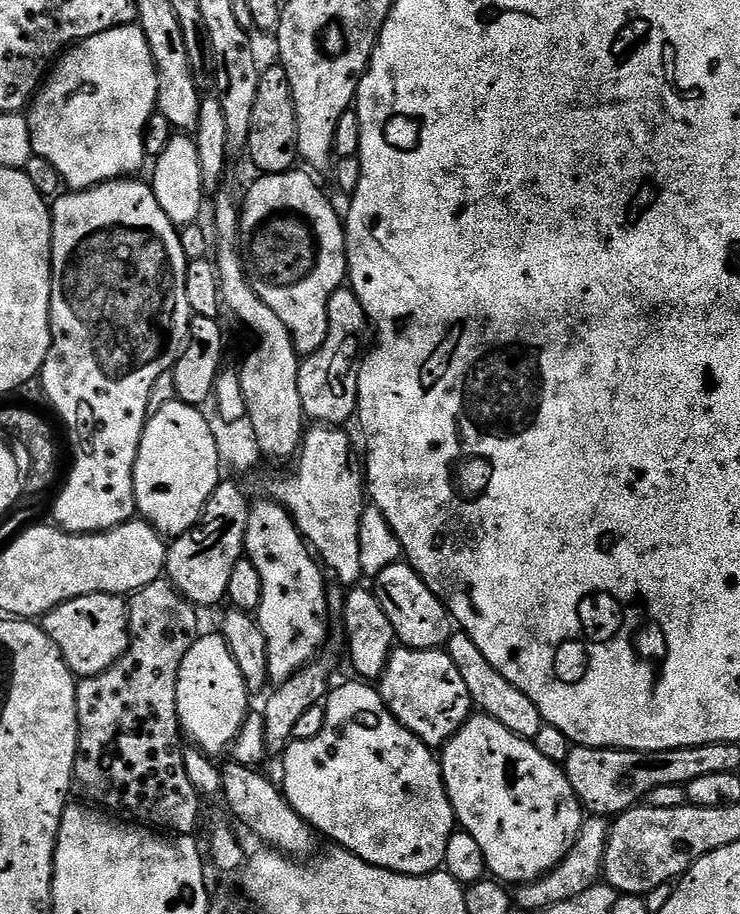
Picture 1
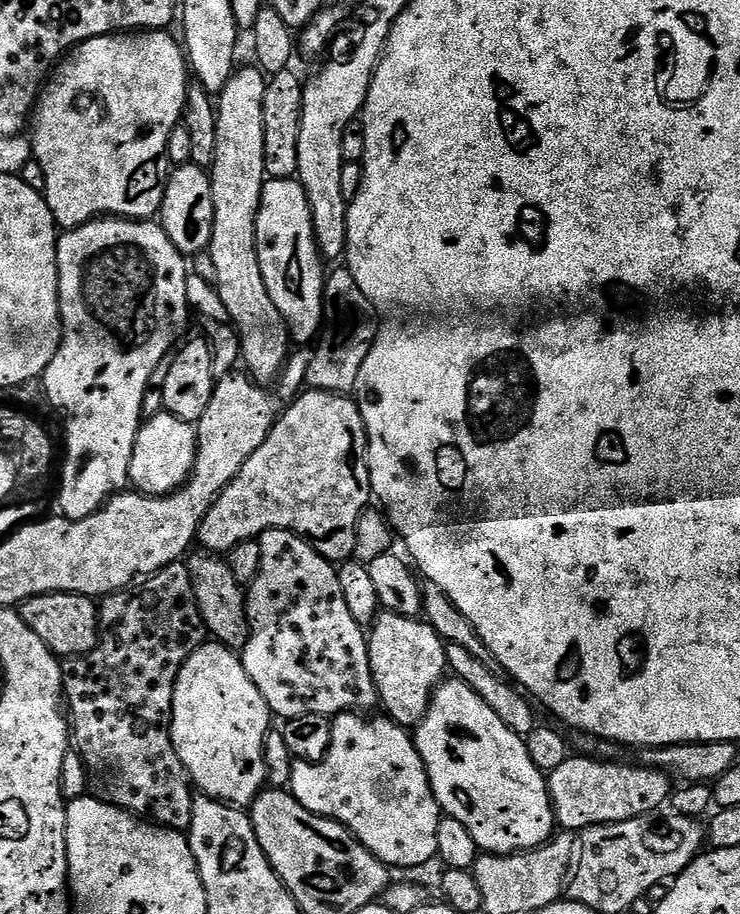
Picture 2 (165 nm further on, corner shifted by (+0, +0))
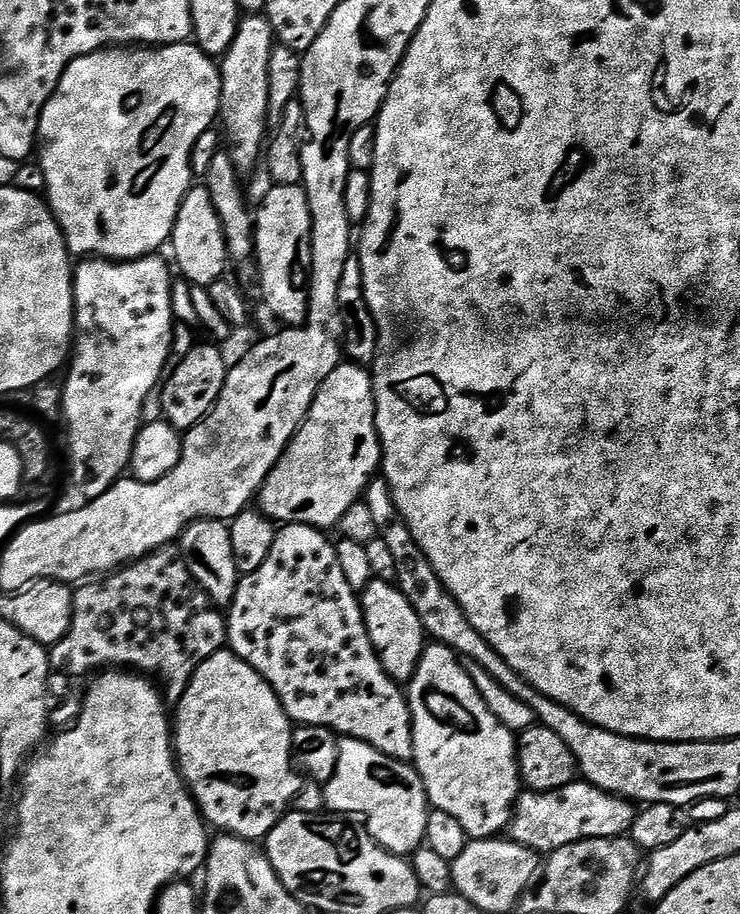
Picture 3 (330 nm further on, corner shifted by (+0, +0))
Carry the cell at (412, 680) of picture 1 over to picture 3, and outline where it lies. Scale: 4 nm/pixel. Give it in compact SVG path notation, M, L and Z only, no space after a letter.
M374 578L364 588L364 591L359 593L359 598L360 609L366 622L366 634L370 634L370 642L378 654L378 662L382 662L382 670L391 680L395 680L397 684L401 686L407 685L426 647L426 633L422 622L418 622L418 614L414 614L414 609L410 606L410 602L406 602L406 594L402 594L395 583L387 580Z

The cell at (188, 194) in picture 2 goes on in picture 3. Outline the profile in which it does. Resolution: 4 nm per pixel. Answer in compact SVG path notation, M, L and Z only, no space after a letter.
M194 186L181 202L172 231L171 248L176 255L176 264L180 267L179 275L193 286L210 285L227 273L224 271L230 268L230 261L226 238L222 222L218 218L218 210L214 210L214 198L210 198L208 188Z

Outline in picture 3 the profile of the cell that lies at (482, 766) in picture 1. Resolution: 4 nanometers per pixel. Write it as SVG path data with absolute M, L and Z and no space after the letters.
M429 643L406 685L408 709L412 712L414 750L411 763L422 778L428 803L435 811L451 814L466 830L469 840L496 838L512 823L512 810L522 791L517 737L482 702L482 694L462 670L461 657L445 644Z

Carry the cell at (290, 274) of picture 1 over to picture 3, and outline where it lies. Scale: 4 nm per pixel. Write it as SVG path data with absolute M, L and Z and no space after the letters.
M281 184L269 187L269 192L265 194L264 201L260 204L260 209L257 207L254 212L254 227L256 230L256 250L254 253L254 264L255 267L258 269L258 276L260 272L260 292L264 295L264 304L266 307L269 308L270 311L273 312L274 315L277 316L278 319L281 321L279 322L281 325L284 326L300 326L303 325L304 321L308 319L308 275L310 274L310 242L312 241L312 219L310 218L310 202L308 201L308 196L304 192L303 187L300 184L295 184L294 186L282 186Z

